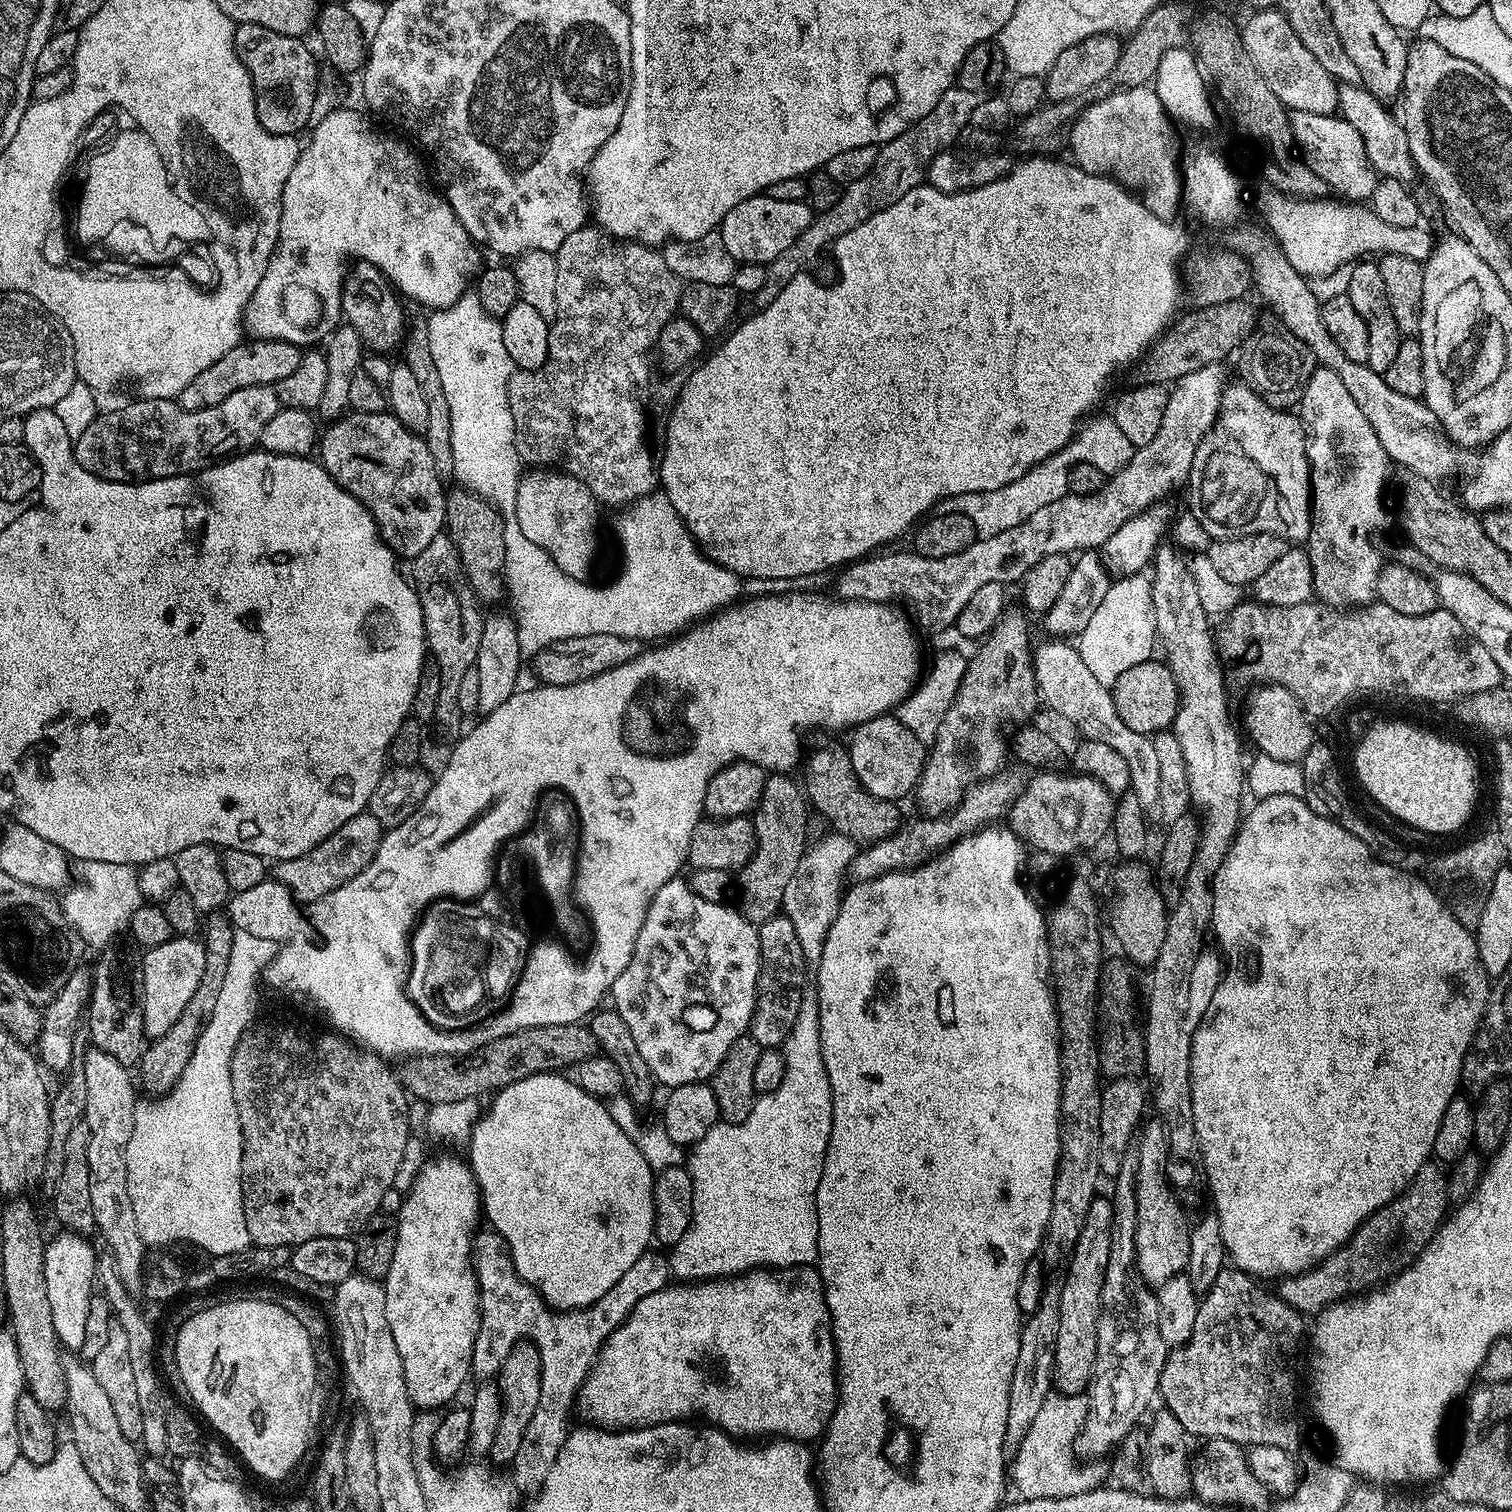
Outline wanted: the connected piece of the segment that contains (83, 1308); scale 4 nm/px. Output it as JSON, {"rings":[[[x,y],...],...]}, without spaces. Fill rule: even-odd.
{"rings":[[[67,1230],[60,1231],[53,1239],[46,1243],[44,1256],[44,1282],[46,1282],[46,1295],[52,1313],[52,1323],[59,1345],[67,1351],[78,1352],[85,1342],[86,1323],[89,1318],[90,1302],[94,1295],[97,1277],[98,1253],[90,1246],[91,1241],[87,1237],[78,1235],[76,1232]]]}

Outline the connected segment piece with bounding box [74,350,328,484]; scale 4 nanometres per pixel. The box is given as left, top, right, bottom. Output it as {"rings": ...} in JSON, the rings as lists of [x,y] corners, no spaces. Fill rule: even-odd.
{"rings":[[[308,350],[301,355],[298,370],[273,384],[262,386],[246,386],[246,390],[234,390],[230,398],[218,402],[218,406],[210,406],[206,410],[186,410],[181,408],[175,399],[145,400],[136,398],[133,404],[125,408],[116,408],[113,412],[101,411],[96,419],[90,422],[82,434],[75,437],[74,447],[78,466],[82,470],[90,470],[103,480],[113,480],[130,484],[141,480],[161,480],[167,476],[179,476],[181,473],[199,472],[201,468],[211,468],[213,464],[229,459],[241,452],[255,449],[260,443],[260,435],[266,422],[280,412],[281,407],[319,409],[322,394],[326,390],[326,358],[323,351]]]}

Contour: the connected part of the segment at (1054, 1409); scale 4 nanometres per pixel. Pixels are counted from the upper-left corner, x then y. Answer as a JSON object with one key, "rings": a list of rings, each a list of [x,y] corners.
{"rings":[[[1049,1394],[1046,1402],[1042,1402],[1033,1425],[1026,1432],[1026,1438],[1022,1438],[1022,1446],[1018,1446],[1016,1455],[1010,1460],[1010,1480],[1011,1483],[1012,1480],[1016,1483],[1019,1495],[1023,1499],[1066,1498],[1101,1487],[1103,1480],[1100,1479],[1106,1476],[1105,1465],[1103,1468],[1103,1463],[1100,1462],[1083,1464],[1074,1451],[1076,1436],[1087,1419],[1087,1395]]]}

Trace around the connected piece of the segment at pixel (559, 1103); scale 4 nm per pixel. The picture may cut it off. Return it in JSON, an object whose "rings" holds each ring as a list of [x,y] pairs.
{"rings":[[[543,1072],[501,1088],[491,1097],[492,1105],[471,1125],[472,1137],[468,1140],[468,1156],[466,1155],[466,1163],[480,1189],[483,1215],[507,1244],[514,1270],[540,1293],[549,1308],[561,1312],[571,1312],[574,1308],[585,1308],[598,1302],[598,1298],[602,1298],[602,1294],[606,1294],[606,1290],[610,1290],[610,1286],[614,1286],[614,1282],[618,1282],[618,1278],[622,1278],[622,1274],[626,1274],[626,1270],[630,1270],[630,1266],[638,1262],[642,1253],[649,1251],[651,1244],[648,1243],[653,1243],[656,1231],[654,1198],[650,1195],[650,1169],[646,1158],[617,1129],[614,1118],[608,1116],[607,1103],[579,1088],[575,1079],[568,1077],[567,1080],[566,1077],[564,1074]]]}

